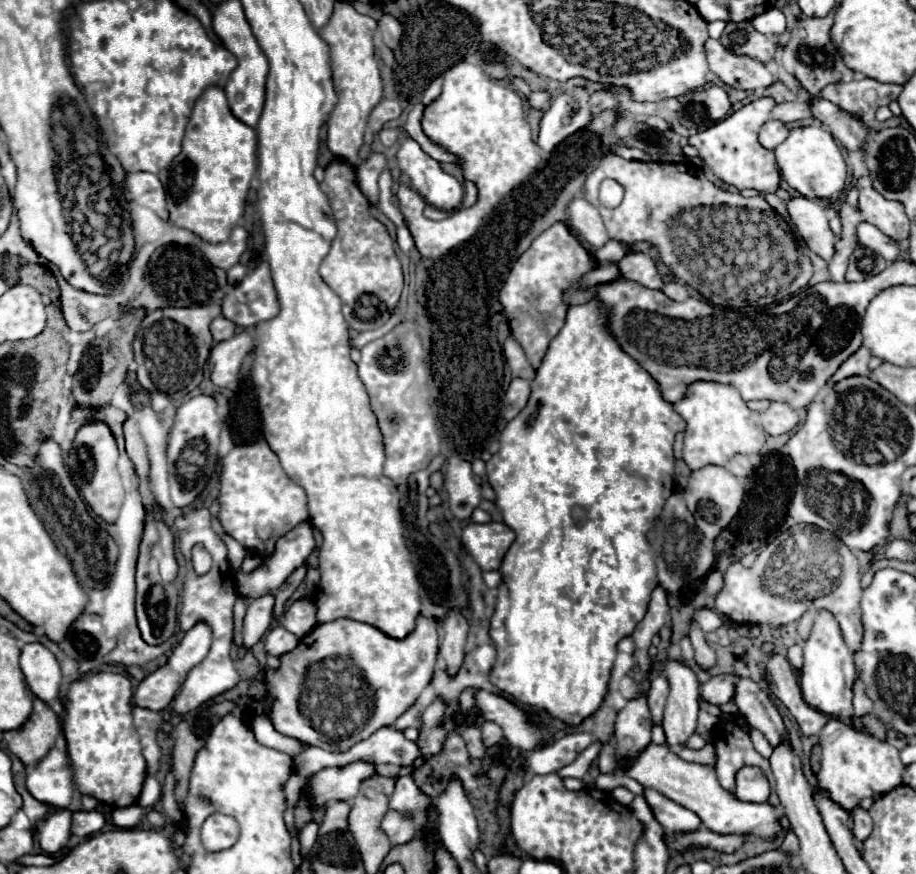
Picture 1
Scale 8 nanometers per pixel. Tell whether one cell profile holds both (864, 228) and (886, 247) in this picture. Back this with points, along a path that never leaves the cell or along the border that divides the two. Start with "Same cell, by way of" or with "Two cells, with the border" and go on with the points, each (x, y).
Same cell, by way of (885, 248)

